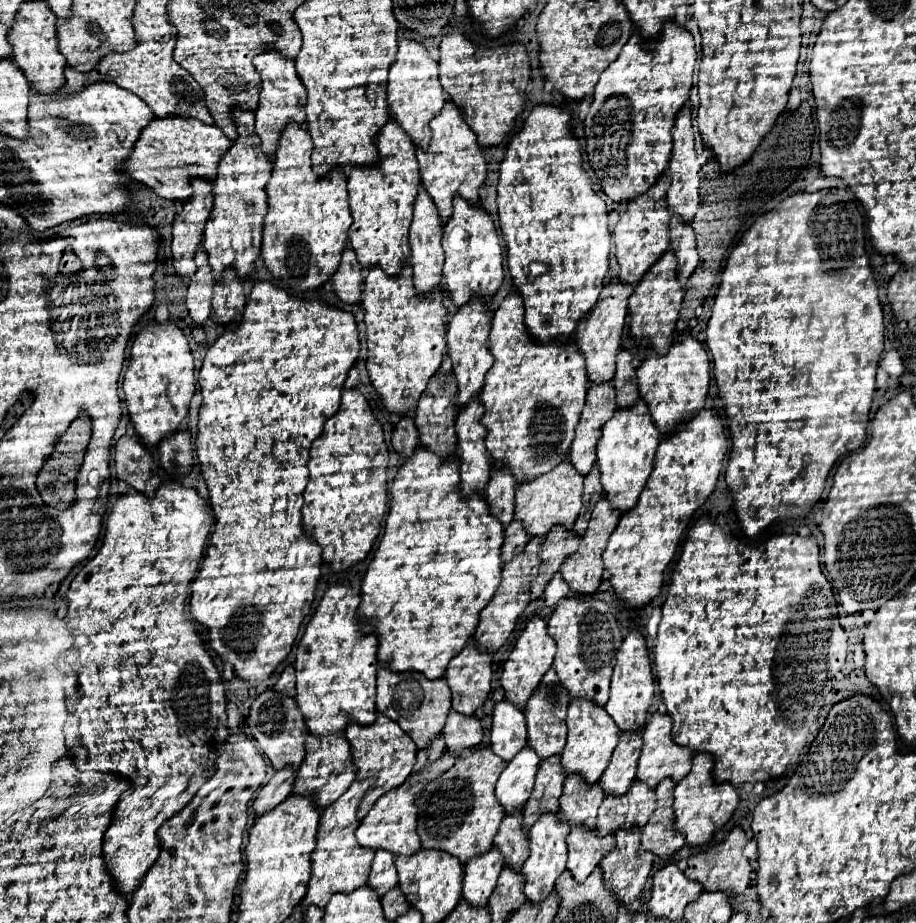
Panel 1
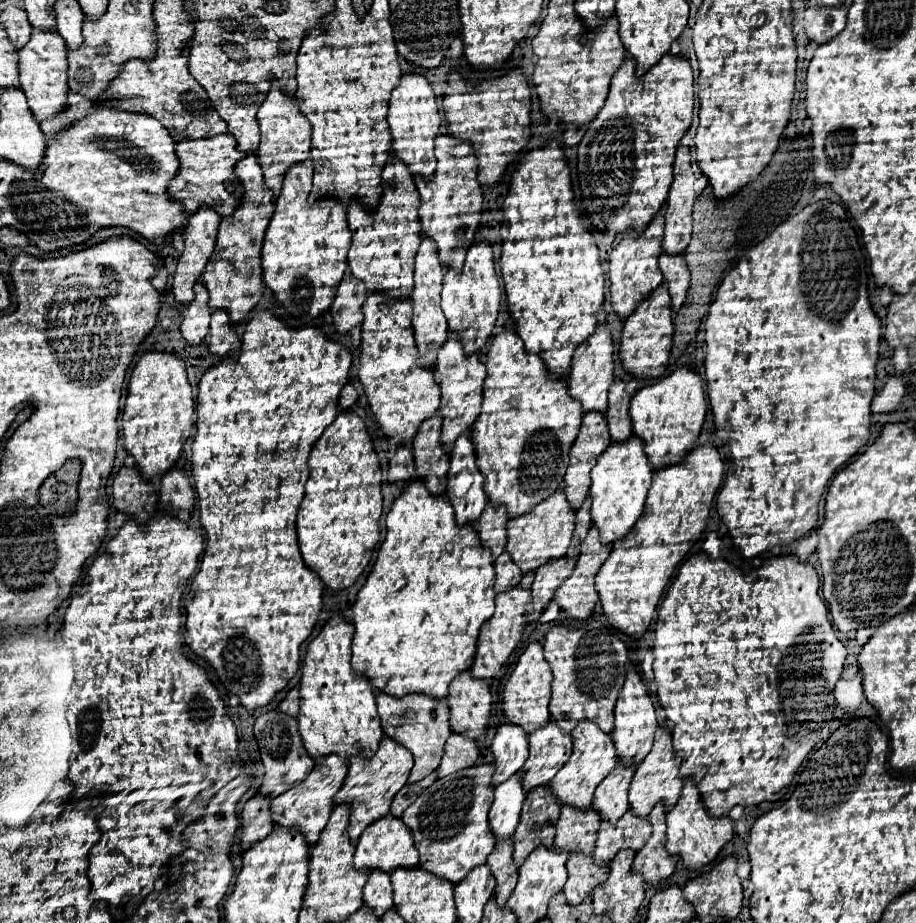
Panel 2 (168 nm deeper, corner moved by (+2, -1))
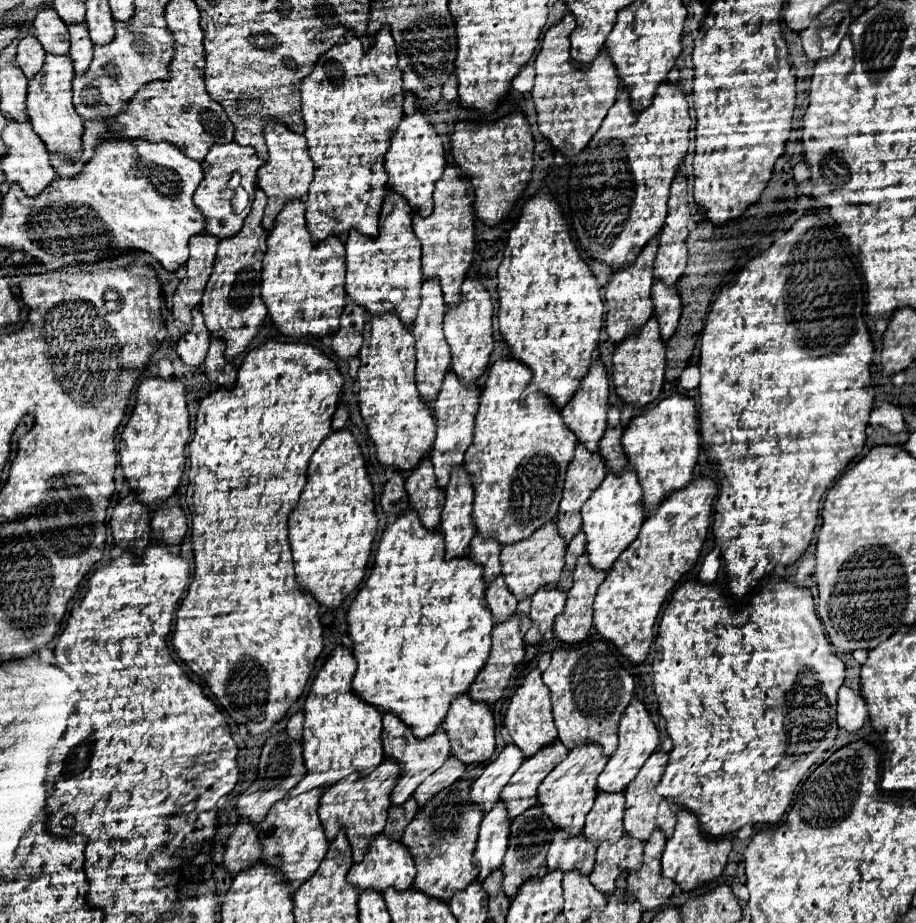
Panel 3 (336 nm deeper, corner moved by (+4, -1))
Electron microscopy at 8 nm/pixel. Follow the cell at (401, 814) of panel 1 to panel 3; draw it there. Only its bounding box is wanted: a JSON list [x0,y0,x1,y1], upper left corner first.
[347,835,415,891]

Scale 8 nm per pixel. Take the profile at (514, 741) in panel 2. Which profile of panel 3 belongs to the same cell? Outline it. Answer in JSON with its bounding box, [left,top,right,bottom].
[471,743,525,813]

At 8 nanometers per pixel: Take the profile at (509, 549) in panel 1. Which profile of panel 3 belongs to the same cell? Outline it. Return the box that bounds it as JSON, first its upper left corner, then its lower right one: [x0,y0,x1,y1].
[487,575,517,623]

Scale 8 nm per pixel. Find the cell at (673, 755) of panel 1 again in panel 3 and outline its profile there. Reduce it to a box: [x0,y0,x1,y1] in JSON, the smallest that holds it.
[623,751,675,841]

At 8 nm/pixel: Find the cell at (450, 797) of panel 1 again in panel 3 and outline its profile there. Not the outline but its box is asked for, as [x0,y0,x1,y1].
[401,779,483,901]

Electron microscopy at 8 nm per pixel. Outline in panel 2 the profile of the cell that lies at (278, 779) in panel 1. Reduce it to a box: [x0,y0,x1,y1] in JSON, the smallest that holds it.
[241,795,273,851]

